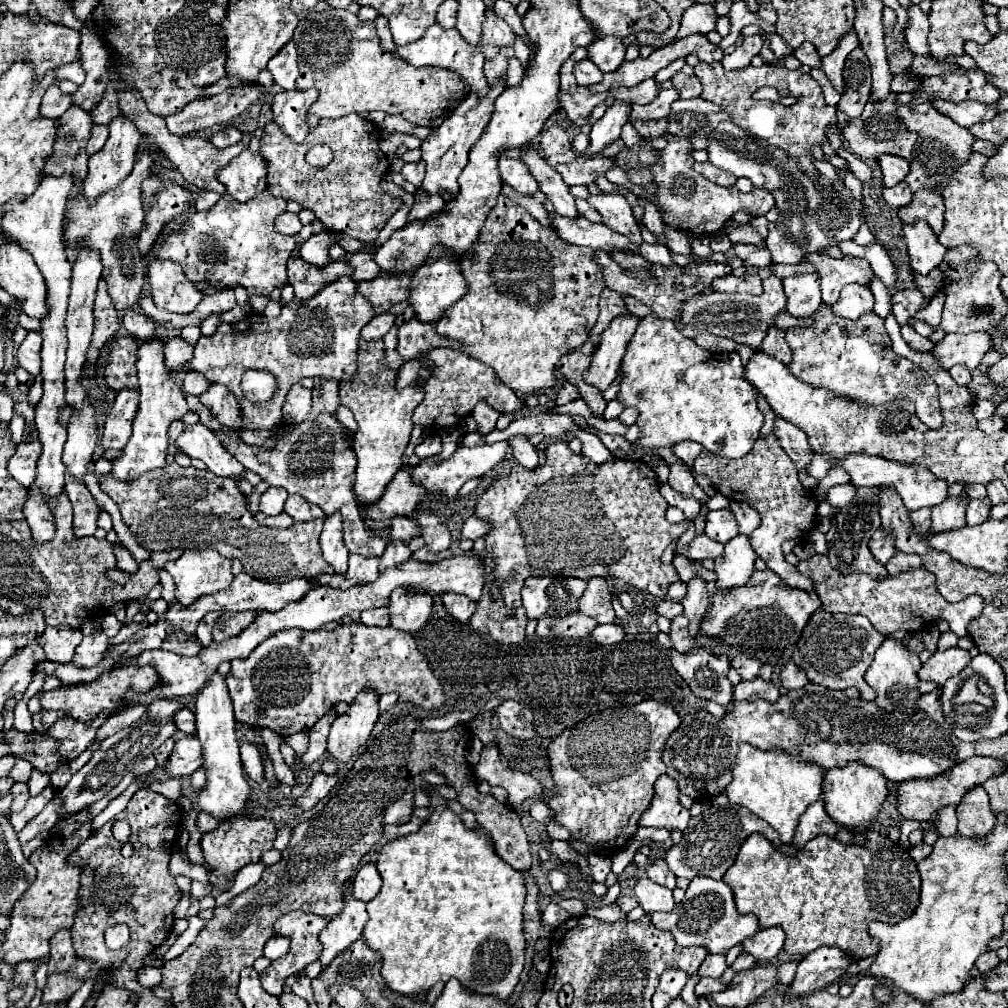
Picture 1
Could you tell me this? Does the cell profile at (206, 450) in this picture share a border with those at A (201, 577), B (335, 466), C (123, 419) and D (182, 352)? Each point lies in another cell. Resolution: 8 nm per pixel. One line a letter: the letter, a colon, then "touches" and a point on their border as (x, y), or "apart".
A: apart
B: touches (227, 450)
C: apart
D: apart

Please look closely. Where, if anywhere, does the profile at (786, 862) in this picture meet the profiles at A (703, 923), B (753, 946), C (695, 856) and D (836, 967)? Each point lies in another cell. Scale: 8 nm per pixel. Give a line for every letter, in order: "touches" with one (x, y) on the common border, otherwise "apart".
A: touches (736, 907)
B: touches (782, 930)
C: touches (742, 843)
D: touches (836, 948)

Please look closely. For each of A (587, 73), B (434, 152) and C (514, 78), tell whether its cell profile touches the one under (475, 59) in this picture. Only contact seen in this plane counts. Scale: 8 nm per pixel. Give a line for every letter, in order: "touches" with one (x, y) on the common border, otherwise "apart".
A: apart
B: touches (479, 95)
C: apart

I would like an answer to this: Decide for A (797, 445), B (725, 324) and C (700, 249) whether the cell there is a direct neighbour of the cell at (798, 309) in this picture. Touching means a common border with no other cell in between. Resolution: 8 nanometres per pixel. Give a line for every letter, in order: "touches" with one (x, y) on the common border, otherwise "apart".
A: apart
B: touches (784, 294)
C: apart

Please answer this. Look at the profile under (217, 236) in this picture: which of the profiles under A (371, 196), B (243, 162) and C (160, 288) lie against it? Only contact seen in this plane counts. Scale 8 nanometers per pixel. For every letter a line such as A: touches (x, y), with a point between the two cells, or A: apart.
A: touches (275, 196)
B: touches (247, 200)
C: touches (179, 265)

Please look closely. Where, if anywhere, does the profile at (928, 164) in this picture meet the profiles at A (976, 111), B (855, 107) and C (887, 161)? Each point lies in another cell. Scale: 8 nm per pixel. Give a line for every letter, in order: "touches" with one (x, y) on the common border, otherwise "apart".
A: touches (948, 116)
B: apart
C: touches (908, 171)

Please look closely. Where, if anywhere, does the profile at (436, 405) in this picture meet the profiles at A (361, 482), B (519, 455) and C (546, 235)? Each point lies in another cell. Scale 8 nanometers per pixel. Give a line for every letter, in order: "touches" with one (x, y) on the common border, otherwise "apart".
A: touches (418, 405)
B: apart
C: touches (487, 365)

